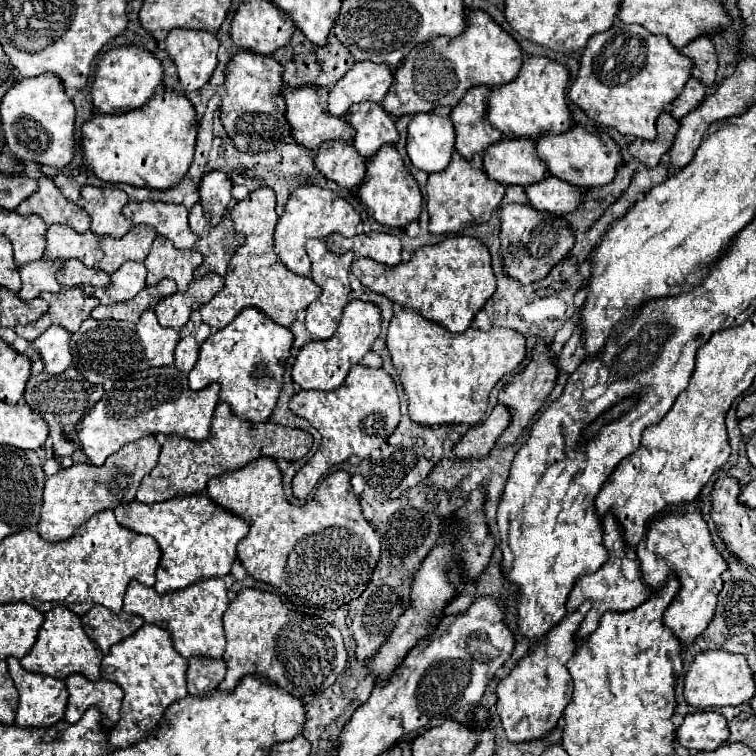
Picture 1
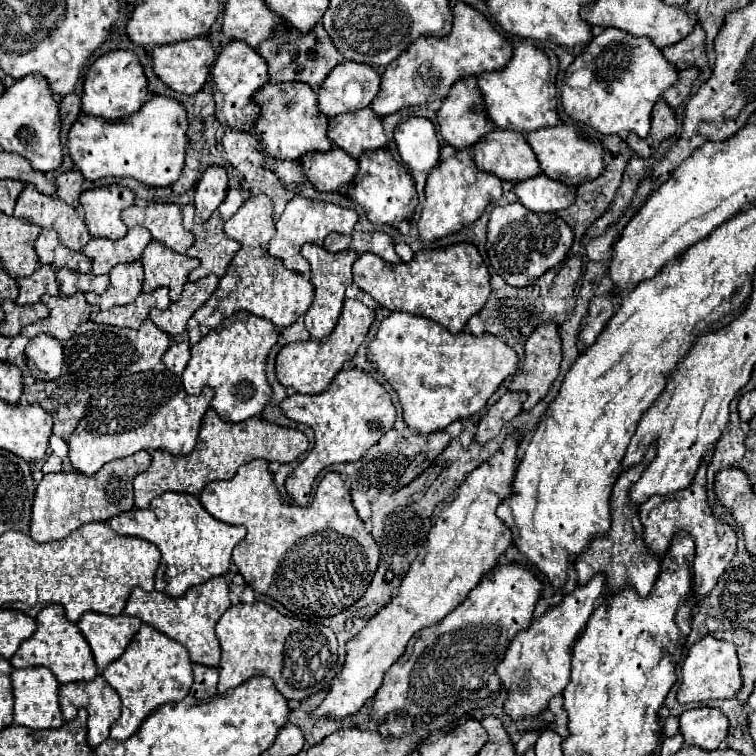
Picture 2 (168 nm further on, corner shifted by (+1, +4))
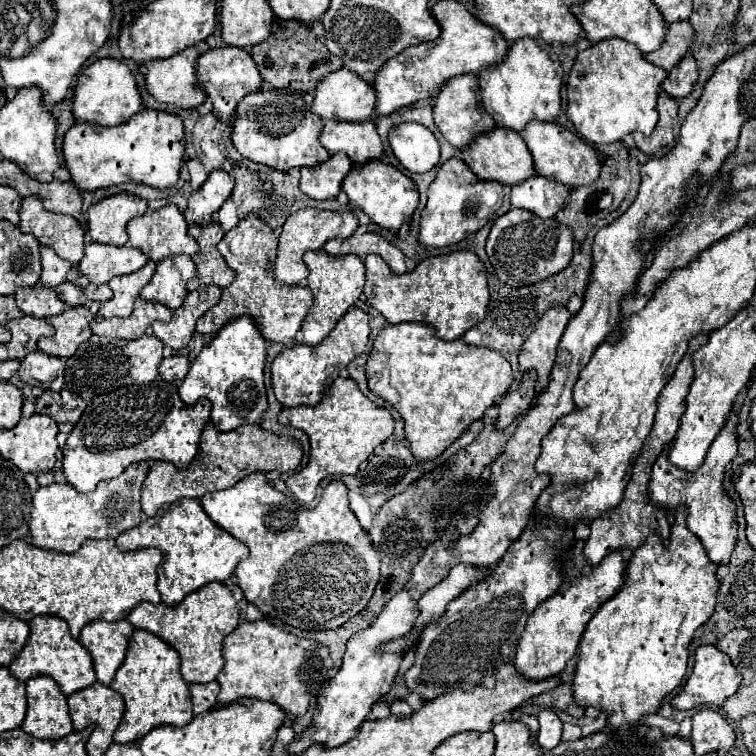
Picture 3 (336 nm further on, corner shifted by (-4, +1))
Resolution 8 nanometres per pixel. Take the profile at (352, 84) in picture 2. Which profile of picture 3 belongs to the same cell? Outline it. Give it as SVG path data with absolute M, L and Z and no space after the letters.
M341 68L319 80L311 110L323 120L363 122L375 110L375 90L359 74Z

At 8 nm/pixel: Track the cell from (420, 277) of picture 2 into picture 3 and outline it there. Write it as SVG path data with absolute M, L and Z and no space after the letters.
M457 250L445 256L429 256L417 264L413 272L393 274L383 258L369 254L365 258L367 302L385 316L391 324L401 322L427 322L433 324L437 336L443 340L457 340L469 328L477 326L489 306L489 288L485 264L475 252Z

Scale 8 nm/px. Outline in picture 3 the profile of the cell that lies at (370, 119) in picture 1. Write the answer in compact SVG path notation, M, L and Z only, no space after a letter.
M373 120L365 122L327 122L319 134L321 144L331 152L345 152L353 164L381 158L383 142Z

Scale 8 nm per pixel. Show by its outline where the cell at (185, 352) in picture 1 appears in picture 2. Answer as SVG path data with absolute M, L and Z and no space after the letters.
M174 343L164 353L164 359L162 359L162 363L166 365L166 369L172 371L172 373L176 373L176 375L180 375L186 369L188 361L190 361L190 345L188 343Z

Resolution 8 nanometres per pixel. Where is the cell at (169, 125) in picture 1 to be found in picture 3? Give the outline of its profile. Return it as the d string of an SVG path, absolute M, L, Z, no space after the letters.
M141 108L129 122L119 126L97 126L77 122L63 140L63 156L71 180L79 190L99 190L121 182L141 182L151 188L173 188L185 152L185 126L177 114Z

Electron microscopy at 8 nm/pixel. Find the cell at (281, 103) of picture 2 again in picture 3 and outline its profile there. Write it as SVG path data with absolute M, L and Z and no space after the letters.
M263 88L259 92L247 94L237 104L237 120L231 134L233 146L241 156L281 172L327 162L329 152L319 142L323 120L313 114L311 104L313 94L289 88Z

